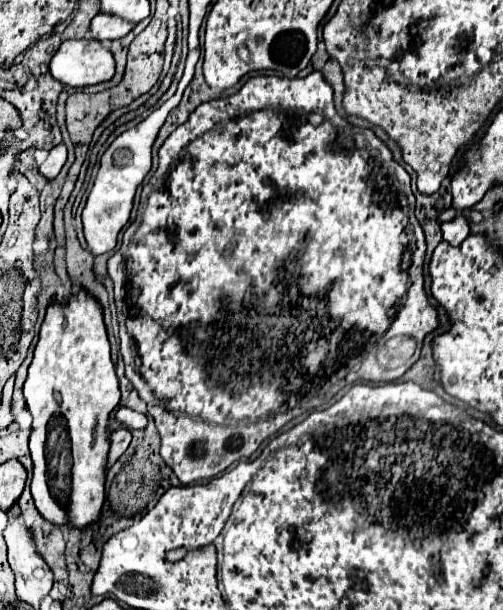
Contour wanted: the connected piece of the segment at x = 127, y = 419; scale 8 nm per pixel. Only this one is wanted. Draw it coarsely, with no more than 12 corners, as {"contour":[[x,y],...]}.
{"contour":[[126,407],[118,409],[116,421],[128,429],[146,429],[146,415]]}

